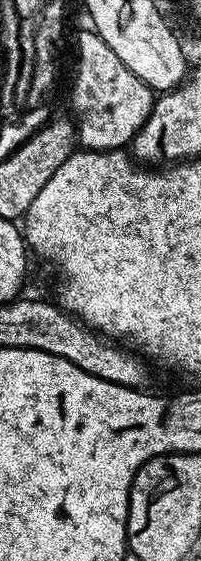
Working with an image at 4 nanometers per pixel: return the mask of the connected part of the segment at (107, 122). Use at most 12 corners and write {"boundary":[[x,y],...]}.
{"boundary":[[98,32],[80,34],[77,140],[110,152],[149,118],[153,89]]}

